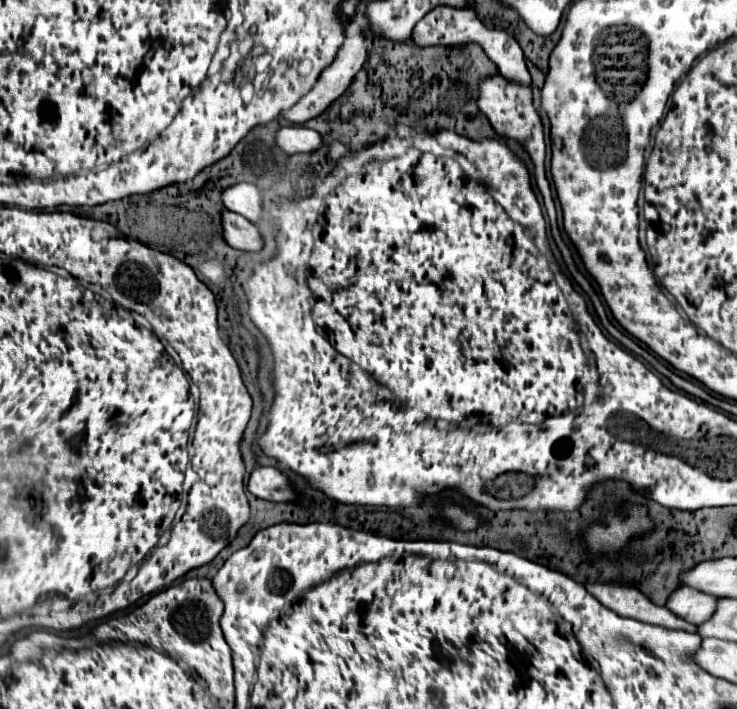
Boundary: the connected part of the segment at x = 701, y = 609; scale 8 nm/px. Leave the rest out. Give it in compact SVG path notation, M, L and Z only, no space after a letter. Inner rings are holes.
M690 586L678 588L670 598L666 608L672 610L676 616L684 618L690 624L702 624L710 620L710 616L716 612L718 598L700 590L692 590Z

